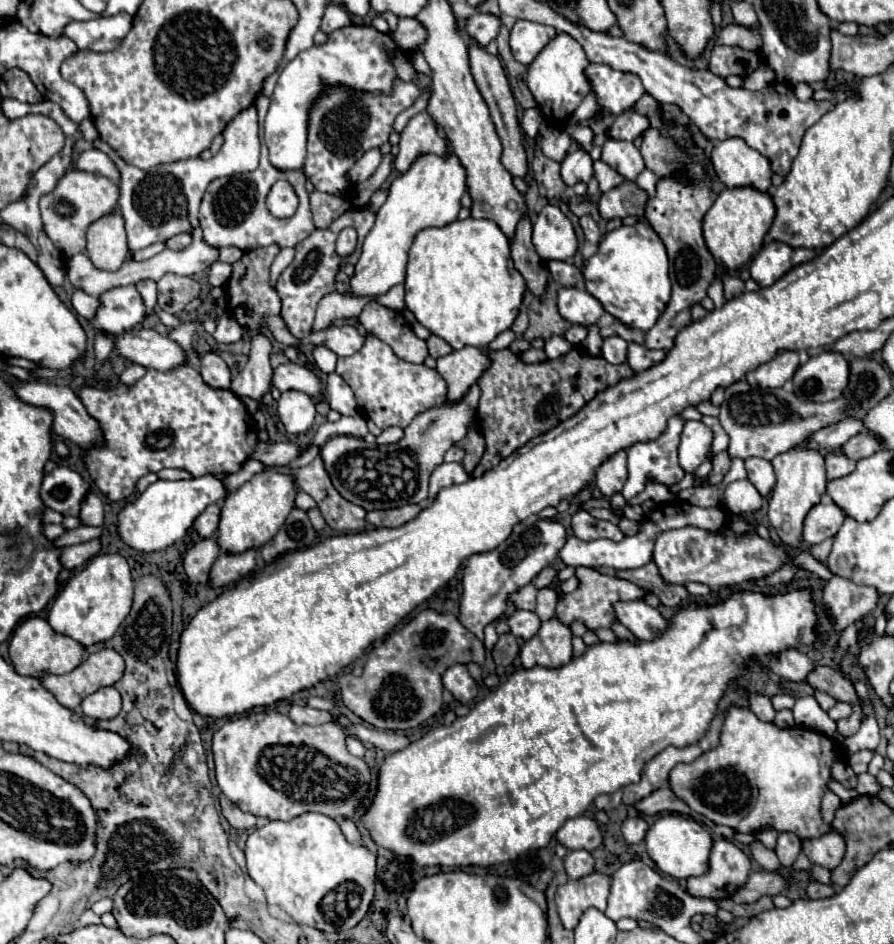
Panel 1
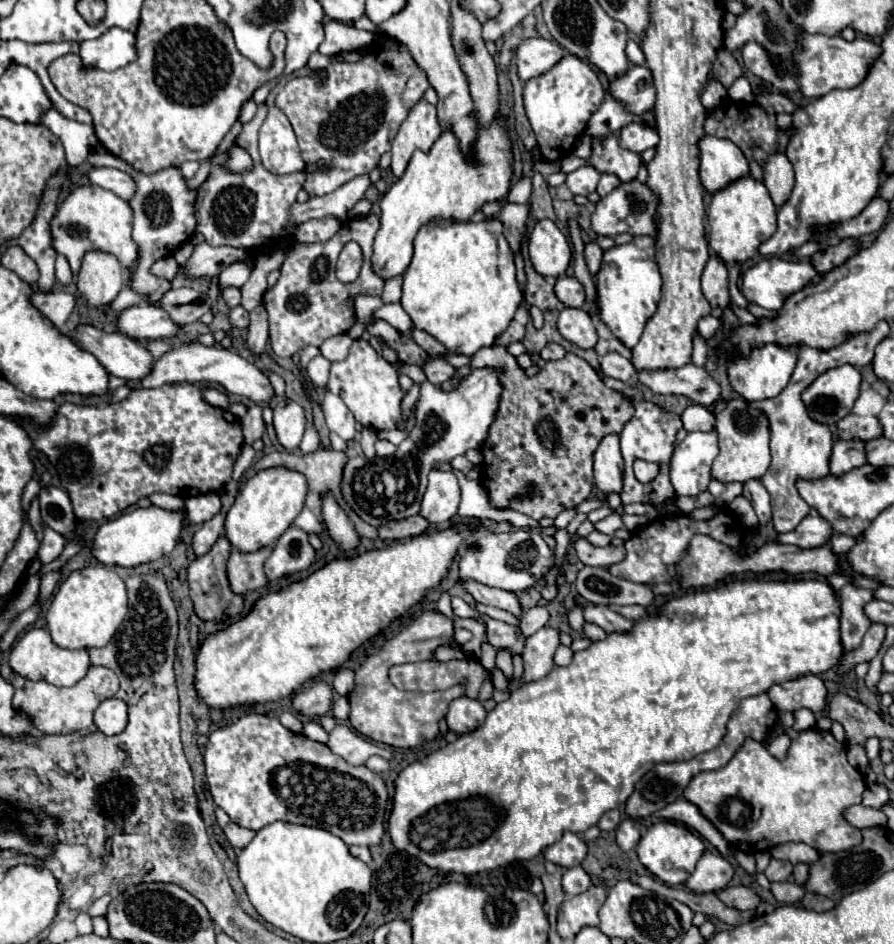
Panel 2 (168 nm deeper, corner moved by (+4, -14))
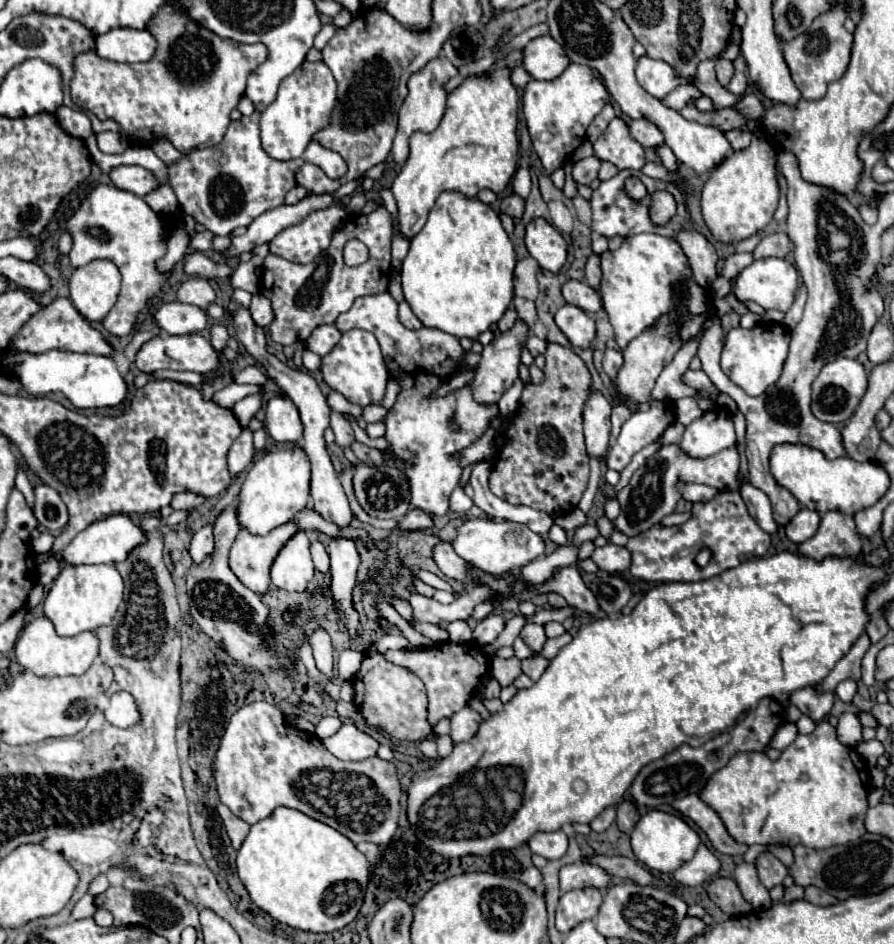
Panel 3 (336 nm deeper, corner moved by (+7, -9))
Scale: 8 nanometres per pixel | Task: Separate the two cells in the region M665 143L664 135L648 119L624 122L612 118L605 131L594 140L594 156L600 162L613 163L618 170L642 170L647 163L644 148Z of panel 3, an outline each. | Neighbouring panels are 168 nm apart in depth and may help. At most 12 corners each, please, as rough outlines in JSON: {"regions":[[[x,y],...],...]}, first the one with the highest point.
{"regions":[[[612,118],[594,156],[618,170],[642,170],[645,149],[626,122]],[[648,119],[627,123],[630,136],[643,148],[665,143],[664,135]]]}

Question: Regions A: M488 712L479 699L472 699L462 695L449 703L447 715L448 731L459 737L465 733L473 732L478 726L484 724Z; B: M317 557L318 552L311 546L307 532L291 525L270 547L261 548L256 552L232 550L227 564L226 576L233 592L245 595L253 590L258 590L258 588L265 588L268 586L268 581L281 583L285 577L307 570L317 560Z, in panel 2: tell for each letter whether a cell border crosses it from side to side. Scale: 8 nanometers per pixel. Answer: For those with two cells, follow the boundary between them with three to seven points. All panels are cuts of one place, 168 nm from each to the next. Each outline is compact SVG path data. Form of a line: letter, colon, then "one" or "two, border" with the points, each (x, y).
A: one
B: two, border (271, 546), (271, 551), (263, 565), (264, 574), (268, 580)

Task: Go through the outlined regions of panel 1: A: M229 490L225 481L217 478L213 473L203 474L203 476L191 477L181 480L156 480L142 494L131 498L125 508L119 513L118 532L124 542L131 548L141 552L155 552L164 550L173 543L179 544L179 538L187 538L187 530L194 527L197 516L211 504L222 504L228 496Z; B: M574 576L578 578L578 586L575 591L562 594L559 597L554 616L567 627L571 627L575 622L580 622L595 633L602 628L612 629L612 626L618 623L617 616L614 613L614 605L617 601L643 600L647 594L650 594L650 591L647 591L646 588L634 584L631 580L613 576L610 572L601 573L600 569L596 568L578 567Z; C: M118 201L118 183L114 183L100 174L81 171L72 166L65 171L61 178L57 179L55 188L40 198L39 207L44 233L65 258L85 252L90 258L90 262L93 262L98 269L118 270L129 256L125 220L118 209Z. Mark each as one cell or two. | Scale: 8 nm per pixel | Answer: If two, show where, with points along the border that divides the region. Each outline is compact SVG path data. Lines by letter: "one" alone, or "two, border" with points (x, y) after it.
A: one
B: one
C: two, border (117, 210), (101, 215), (87, 227), (85, 251)

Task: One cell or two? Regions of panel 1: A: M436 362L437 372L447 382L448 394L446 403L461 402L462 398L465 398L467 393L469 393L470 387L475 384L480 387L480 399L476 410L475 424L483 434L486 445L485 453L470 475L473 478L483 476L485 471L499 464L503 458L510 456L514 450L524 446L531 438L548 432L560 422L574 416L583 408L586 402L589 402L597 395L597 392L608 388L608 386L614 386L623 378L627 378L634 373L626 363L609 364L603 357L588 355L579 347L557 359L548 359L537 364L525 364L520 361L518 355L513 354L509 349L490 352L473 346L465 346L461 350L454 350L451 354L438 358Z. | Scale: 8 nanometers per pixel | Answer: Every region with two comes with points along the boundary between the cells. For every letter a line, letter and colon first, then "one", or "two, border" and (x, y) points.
A: two, border (486, 350), (485, 352), (489, 357), (489, 365), (480, 374), (476, 383)

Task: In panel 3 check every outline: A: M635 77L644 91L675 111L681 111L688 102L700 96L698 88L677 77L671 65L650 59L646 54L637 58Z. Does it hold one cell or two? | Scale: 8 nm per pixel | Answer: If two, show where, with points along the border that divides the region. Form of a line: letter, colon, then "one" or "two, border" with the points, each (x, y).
A: two, border (686, 84), (683, 83), (676, 86), (660, 99)

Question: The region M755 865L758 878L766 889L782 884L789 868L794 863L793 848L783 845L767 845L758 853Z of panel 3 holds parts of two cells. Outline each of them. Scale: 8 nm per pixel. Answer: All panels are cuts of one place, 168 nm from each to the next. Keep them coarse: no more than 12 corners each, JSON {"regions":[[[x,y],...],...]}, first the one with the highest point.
{"regions":[[[767,845],[765,850],[777,857],[786,868],[795,861],[793,848]],[[760,851],[755,865],[758,878],[770,890],[789,874],[777,857]]]}

